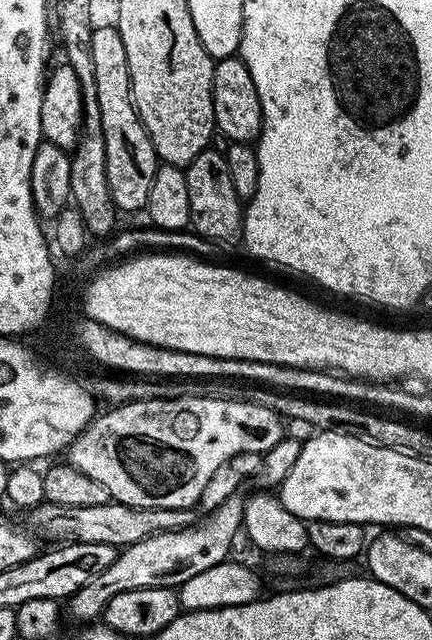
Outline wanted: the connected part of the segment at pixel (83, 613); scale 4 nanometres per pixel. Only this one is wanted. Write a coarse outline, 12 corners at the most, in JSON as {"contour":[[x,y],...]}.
{"contour":[[234,495],[196,525],[124,546],[68,598],[93,623],[123,591],[177,589],[226,560],[242,532]]}

